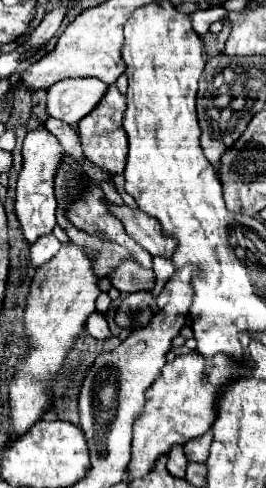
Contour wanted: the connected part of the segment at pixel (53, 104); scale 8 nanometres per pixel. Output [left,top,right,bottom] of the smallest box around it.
[46,77,108,125]

